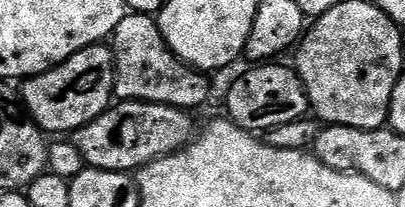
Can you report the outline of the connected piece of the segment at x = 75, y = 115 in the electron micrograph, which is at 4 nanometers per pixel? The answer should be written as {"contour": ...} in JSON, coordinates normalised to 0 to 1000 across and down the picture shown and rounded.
{"contour":[[[257,208],[227,213],[94,367],[77,367],[47,425],[47,478],[64,541],[114,647],[178,647],[215,589],[244,570],[281,478],[279,237]]]}

